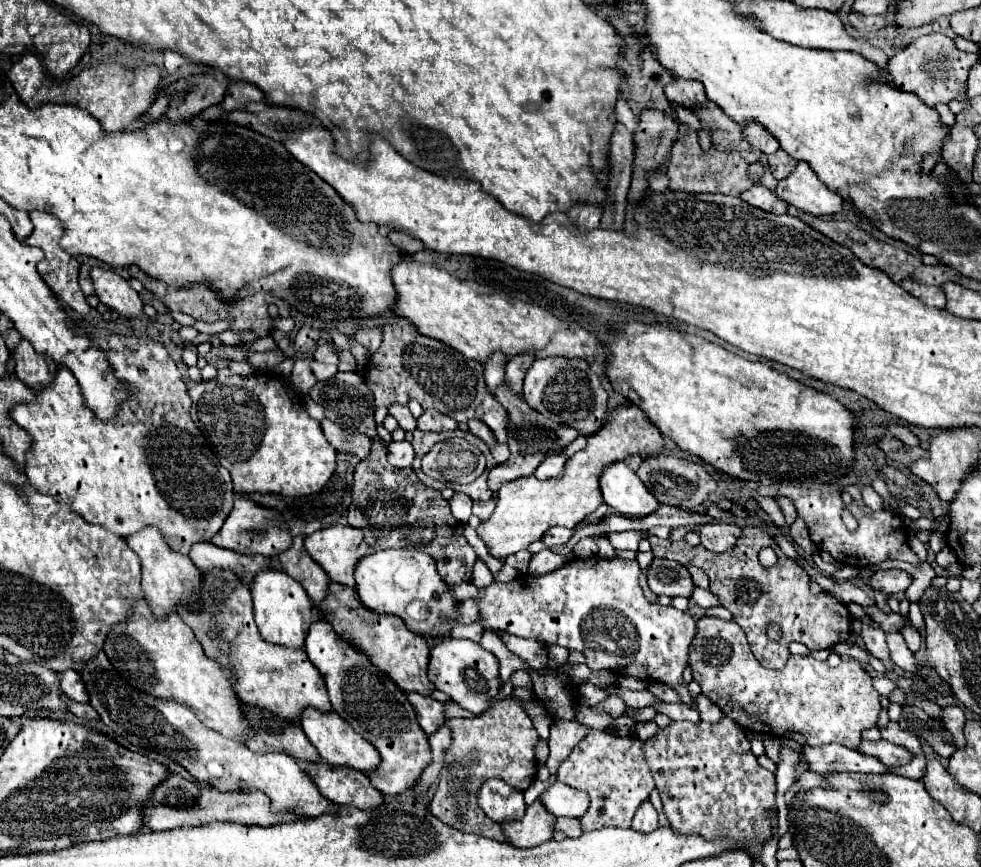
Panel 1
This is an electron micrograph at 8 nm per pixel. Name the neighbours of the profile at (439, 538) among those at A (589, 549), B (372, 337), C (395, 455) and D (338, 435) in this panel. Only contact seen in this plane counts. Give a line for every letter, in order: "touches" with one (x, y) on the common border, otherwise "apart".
A: apart
B: apart
C: touches (391, 463)
D: touches (369, 451)

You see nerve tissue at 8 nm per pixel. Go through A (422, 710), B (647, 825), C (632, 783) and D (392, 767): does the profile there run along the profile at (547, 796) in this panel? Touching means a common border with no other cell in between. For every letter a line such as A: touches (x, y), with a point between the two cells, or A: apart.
A: apart
B: apart
C: touches (578, 789)
D: apart

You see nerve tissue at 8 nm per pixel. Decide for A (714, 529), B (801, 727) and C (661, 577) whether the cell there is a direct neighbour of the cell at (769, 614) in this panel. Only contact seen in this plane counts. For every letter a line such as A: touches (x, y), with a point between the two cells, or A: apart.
A: touches (722, 551)
B: touches (753, 652)
C: touches (672, 559)

